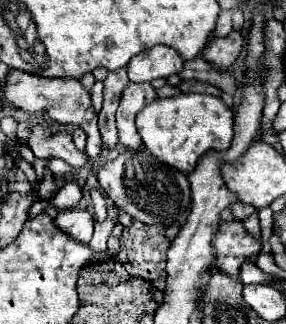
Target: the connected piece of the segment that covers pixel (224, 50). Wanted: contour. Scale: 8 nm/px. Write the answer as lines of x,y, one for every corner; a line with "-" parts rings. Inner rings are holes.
236,30
232,34
228,34
226,38
212,38
208,42
208,46
204,48
202,56
206,62
210,62
212,66
218,68
230,68
234,64
234,60
238,58
240,50
242,50
242,34

